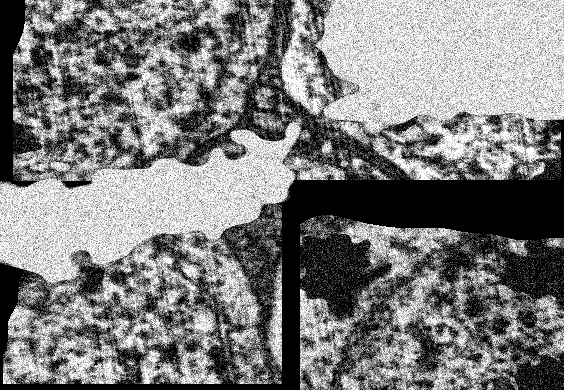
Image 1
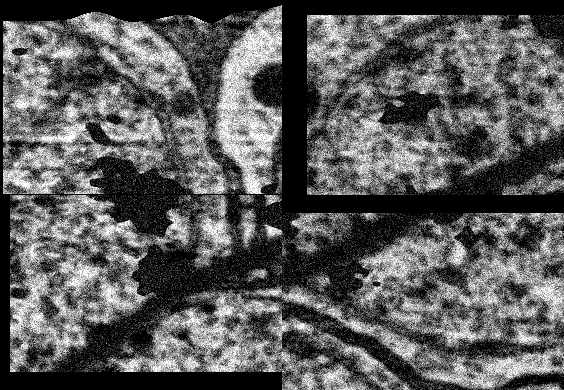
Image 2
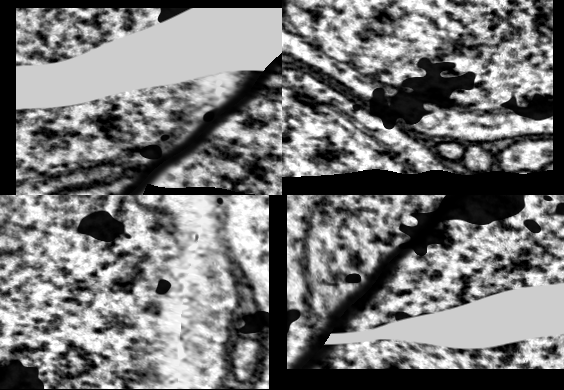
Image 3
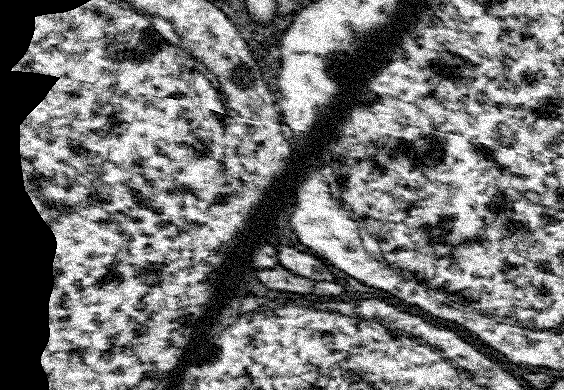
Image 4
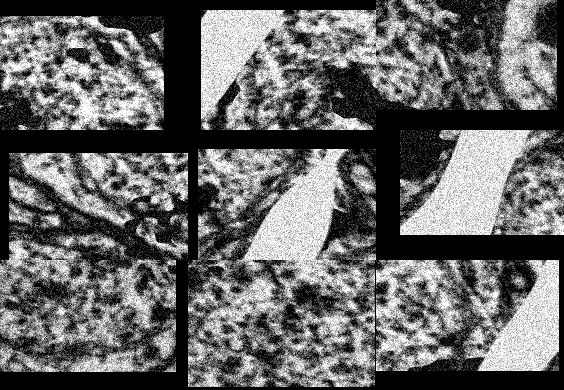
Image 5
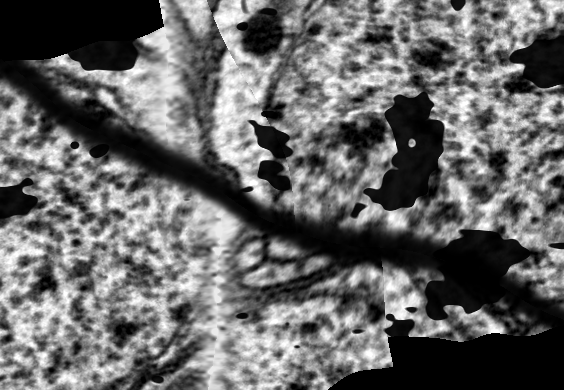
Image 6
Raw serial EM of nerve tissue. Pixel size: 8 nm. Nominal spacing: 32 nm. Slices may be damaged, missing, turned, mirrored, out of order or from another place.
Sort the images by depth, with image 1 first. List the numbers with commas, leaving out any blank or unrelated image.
1, 3, 5, 2, 6, 4

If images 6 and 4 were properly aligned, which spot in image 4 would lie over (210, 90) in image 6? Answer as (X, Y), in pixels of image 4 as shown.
(274, 63)

